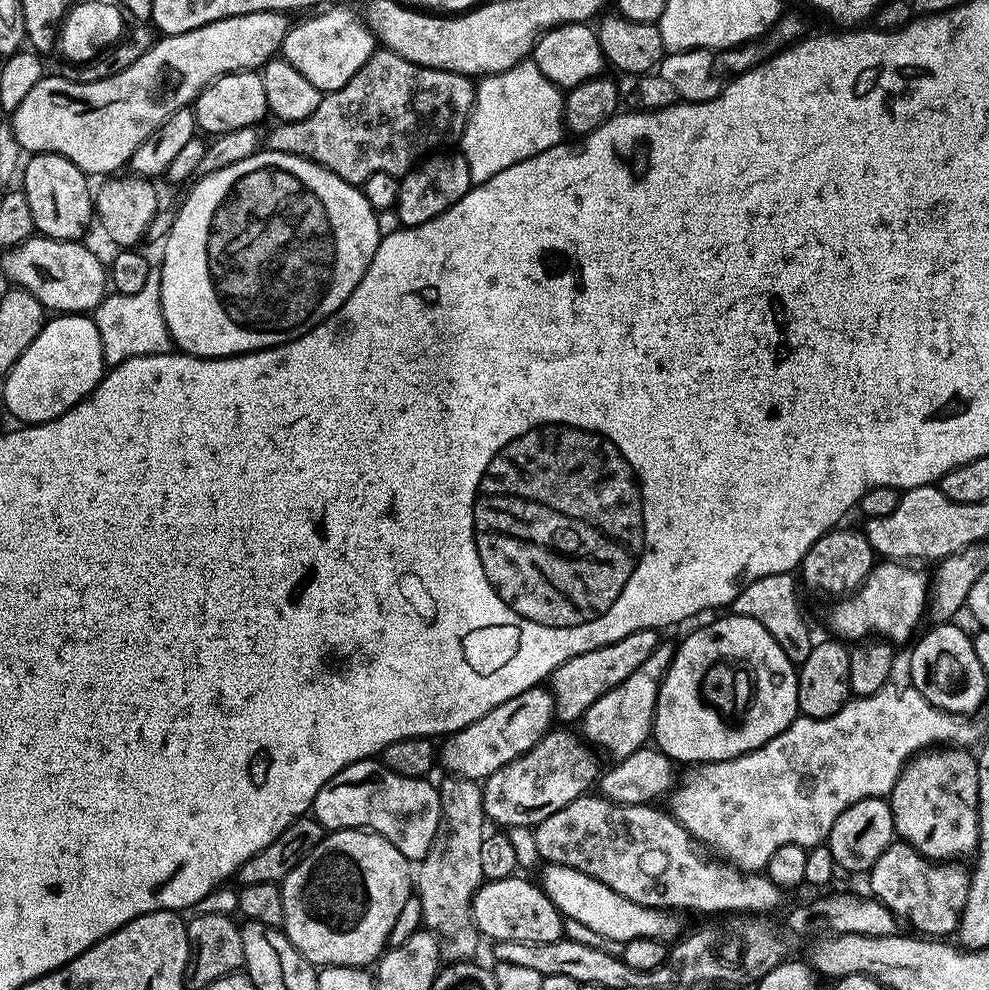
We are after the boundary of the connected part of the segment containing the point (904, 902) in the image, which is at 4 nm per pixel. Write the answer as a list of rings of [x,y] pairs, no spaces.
[[[894,842],[874,862],[874,866],[867,873],[868,879],[867,891],[875,899],[884,903],[893,914],[901,921],[908,920],[908,924],[913,933],[919,934],[924,938],[948,938],[948,936],[957,931],[960,927],[962,910],[966,906],[966,894],[968,893],[969,873],[960,869],[961,865],[956,862],[938,863],[925,859],[918,855],[908,844],[903,842]]]

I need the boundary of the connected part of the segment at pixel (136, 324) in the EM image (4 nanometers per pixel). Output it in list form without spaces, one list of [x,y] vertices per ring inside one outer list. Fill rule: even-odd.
[[[153,270],[146,278],[146,286],[138,294],[108,294],[96,307],[94,319],[102,342],[104,363],[115,366],[130,358],[142,358],[173,351],[174,341],[162,314],[160,297],[160,273]]]

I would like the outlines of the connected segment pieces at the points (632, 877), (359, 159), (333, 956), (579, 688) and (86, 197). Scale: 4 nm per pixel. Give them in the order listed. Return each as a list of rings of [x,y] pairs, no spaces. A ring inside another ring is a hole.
[[[585,794],[568,809],[550,814],[534,831],[541,861],[582,870],[642,906],[677,914],[772,914],[780,904],[782,889],[767,874],[742,872],[716,858],[707,860],[698,841],[660,806],[615,804],[599,794]]]
[[[377,50],[366,66],[362,66],[362,70],[358,70],[358,74],[346,82],[346,86],[321,95],[318,110],[314,110],[310,118],[289,124],[277,123],[277,128],[269,136],[267,133],[266,144],[271,151],[312,160],[338,174],[338,178],[362,186],[370,174],[379,172],[403,177],[421,158],[435,153],[441,146],[455,145],[468,125],[468,116],[475,101],[476,84],[469,77],[418,66],[414,62],[406,62],[406,58],[390,50]]]
[[[338,828],[329,831],[323,842],[314,846],[314,850],[290,874],[286,874],[280,884],[282,894],[282,910],[284,911],[284,923],[282,931],[287,936],[288,941],[312,963],[313,966],[350,966],[351,968],[362,968],[372,966],[379,961],[388,948],[390,930],[394,930],[394,922],[398,919],[398,914],[402,914],[402,906],[406,906],[406,898],[414,892],[414,872],[410,867],[410,862],[399,850],[397,850],[386,837],[379,836],[376,832],[369,832],[363,828]]]
[[[643,628],[634,634],[626,634],[626,638],[618,638],[618,642],[610,642],[606,646],[595,648],[586,654],[578,654],[562,662],[562,666],[554,669],[550,677],[556,720],[579,721],[586,714],[586,710],[590,710],[590,706],[594,706],[594,702],[602,698],[602,694],[626,682],[626,678],[630,678],[630,674],[634,674],[634,670],[638,670],[638,666],[642,666],[642,662],[646,662],[650,654],[654,654],[654,650],[661,642],[662,636],[657,629]]]
[[[42,152],[31,157],[32,160],[23,165],[22,190],[26,194],[26,202],[30,202],[30,214],[34,214],[36,232],[49,236],[52,240],[79,241],[80,236],[94,220],[94,192],[88,189],[89,177],[74,162],[62,158],[58,154]]]

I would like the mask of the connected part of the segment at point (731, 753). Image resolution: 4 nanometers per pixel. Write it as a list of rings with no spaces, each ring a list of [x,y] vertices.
[[[733,614],[712,620],[675,645],[668,673],[658,690],[651,739],[669,760],[683,766],[733,760],[758,750],[789,728],[799,713],[797,671],[797,665],[792,664],[761,622]]]

